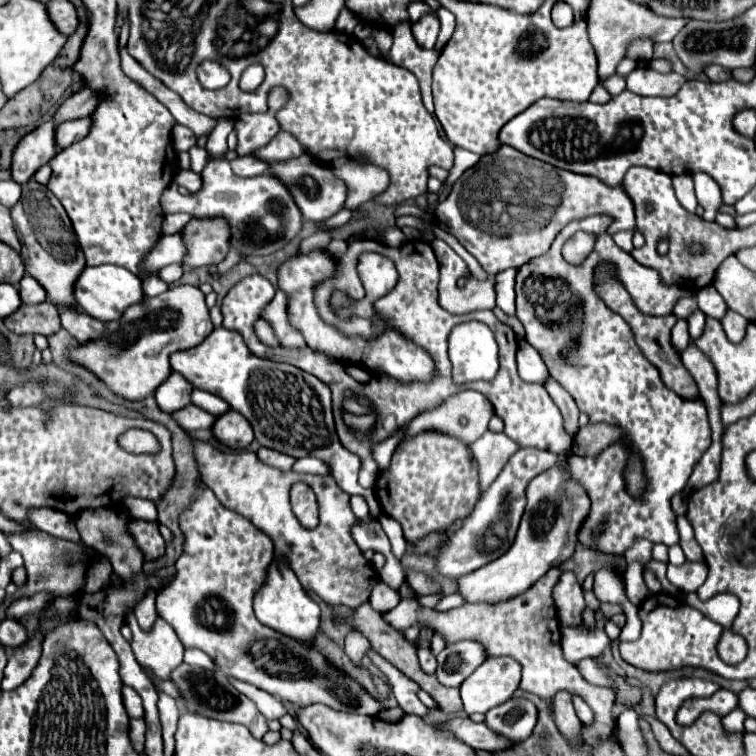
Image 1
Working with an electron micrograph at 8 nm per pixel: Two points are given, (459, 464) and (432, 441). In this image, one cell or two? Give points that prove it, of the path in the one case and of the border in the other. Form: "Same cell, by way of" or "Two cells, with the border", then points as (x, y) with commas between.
Same cell, by way of (457, 468), (437, 456)

